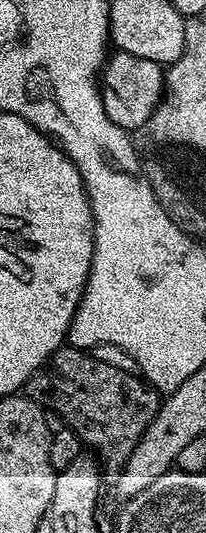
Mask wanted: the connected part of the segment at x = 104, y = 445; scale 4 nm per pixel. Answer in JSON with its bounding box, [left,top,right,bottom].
[24,347,160,471]

